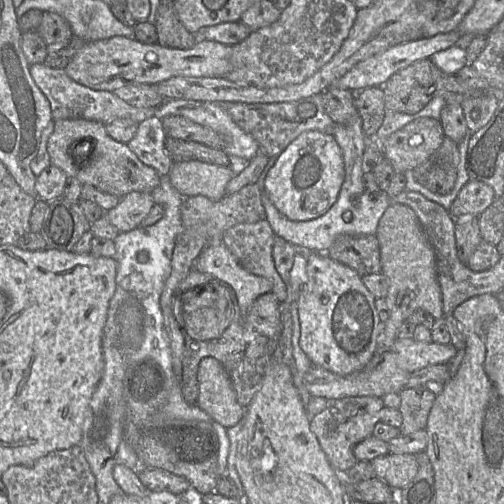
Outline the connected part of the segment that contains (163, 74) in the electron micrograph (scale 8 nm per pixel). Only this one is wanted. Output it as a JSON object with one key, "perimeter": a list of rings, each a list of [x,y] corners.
{"perimeter":[[[125,36],[85,42],[65,67],[77,83],[94,90],[113,92],[130,84],[158,84],[172,77],[225,77],[233,70],[232,45],[211,40],[195,43],[190,49],[176,49],[158,43],[146,44]]]}

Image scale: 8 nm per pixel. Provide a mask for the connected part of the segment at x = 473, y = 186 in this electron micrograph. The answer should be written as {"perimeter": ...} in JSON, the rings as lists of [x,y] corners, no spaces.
{"perimeter":[[[470,180],[467,182],[456,199],[449,213],[454,219],[465,218],[465,216],[480,216],[494,201],[495,193],[488,184]]]}

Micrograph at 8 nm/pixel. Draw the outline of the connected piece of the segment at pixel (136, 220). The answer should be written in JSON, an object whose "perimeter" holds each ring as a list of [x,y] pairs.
{"perimeter":[[[133,191],[122,197],[118,205],[106,212],[106,215],[119,232],[131,231],[141,224],[153,208],[155,202],[152,194],[147,192]]]}

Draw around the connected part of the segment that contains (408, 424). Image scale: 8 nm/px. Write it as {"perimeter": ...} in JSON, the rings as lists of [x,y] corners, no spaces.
{"perimeter":[[[425,386],[404,388],[399,395],[401,399],[399,411],[403,418],[399,428],[400,434],[410,435],[425,429],[436,395],[427,390]]]}

